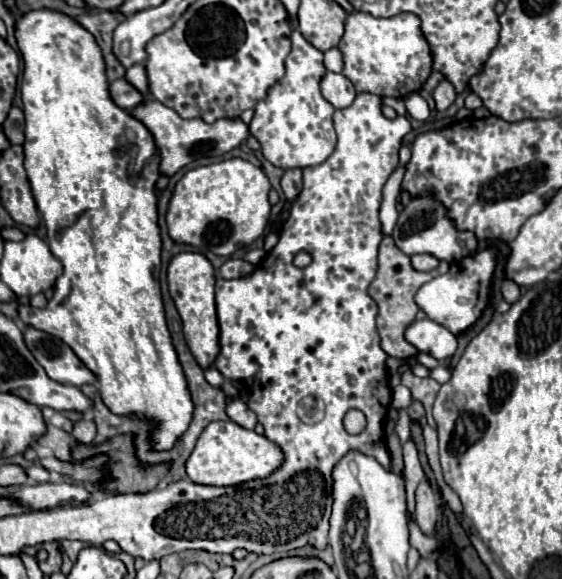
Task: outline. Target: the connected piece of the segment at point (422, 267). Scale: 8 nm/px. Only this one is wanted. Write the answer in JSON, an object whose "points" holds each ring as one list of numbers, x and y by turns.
{"points":[[418,253,412,257,412,267,418,269,418,271,432,271,438,267,438,259,434,255,428,255,428,253]]}

